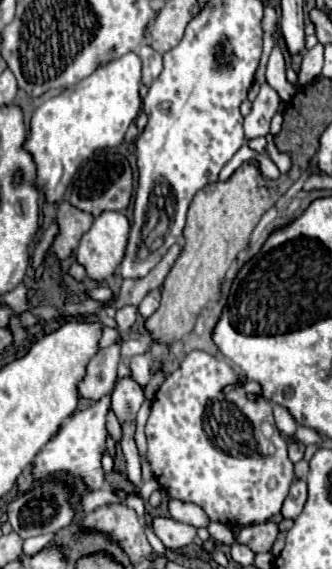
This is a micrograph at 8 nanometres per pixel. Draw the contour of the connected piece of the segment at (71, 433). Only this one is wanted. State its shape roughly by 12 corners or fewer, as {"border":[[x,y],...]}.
{"border":[[111,398],[77,410],[33,460],[33,480],[55,472],[85,488],[105,482]]}

